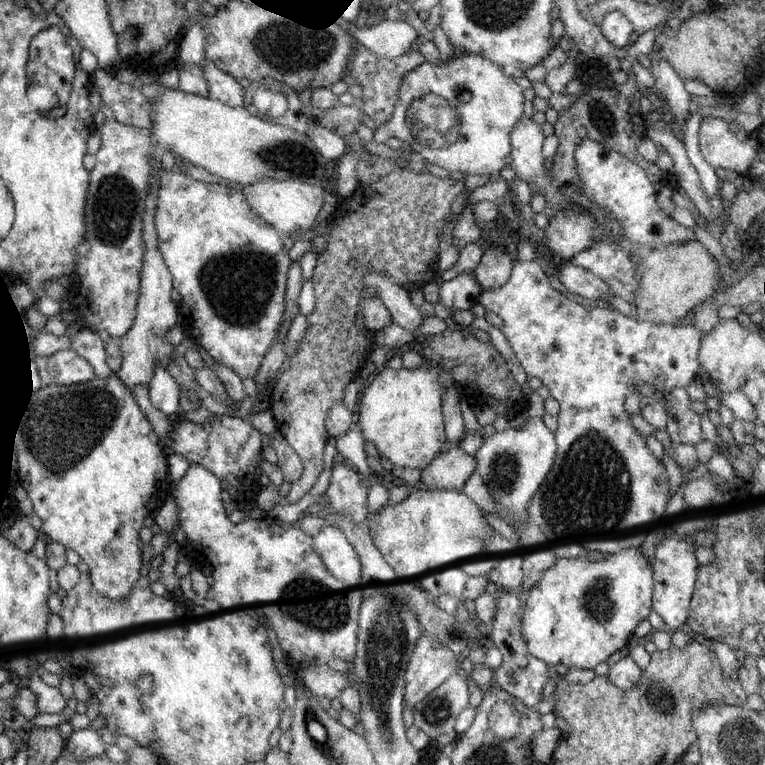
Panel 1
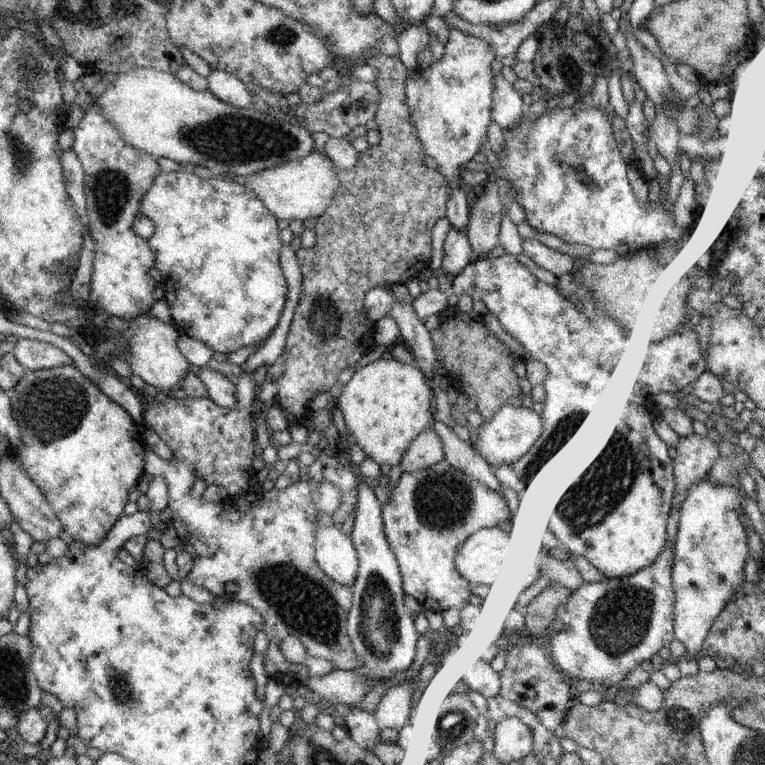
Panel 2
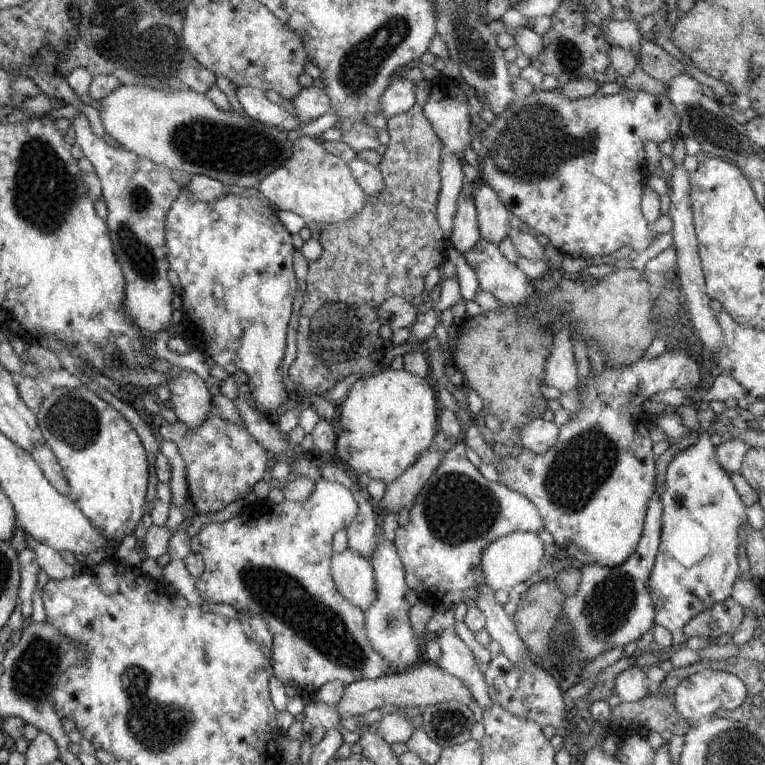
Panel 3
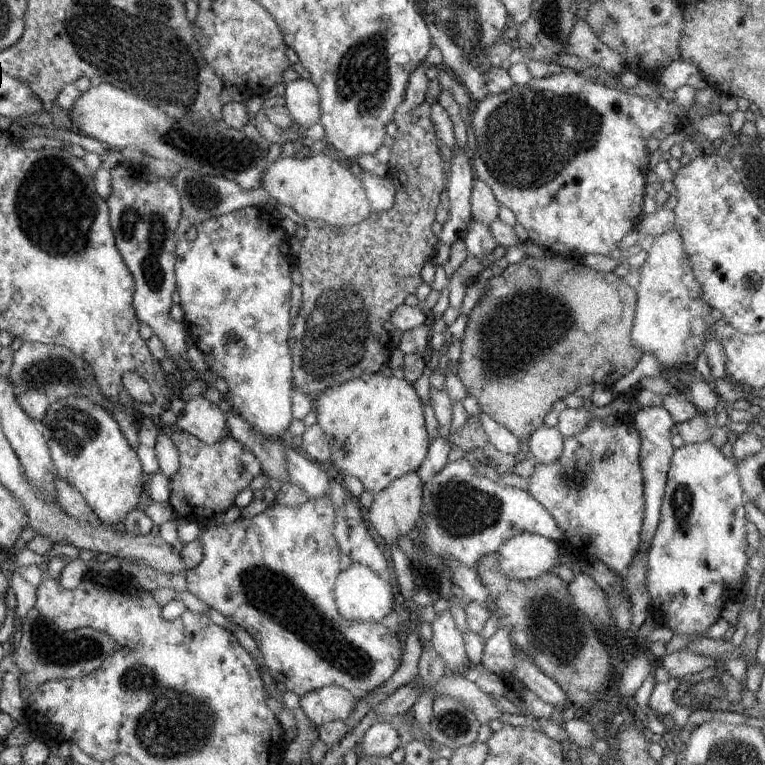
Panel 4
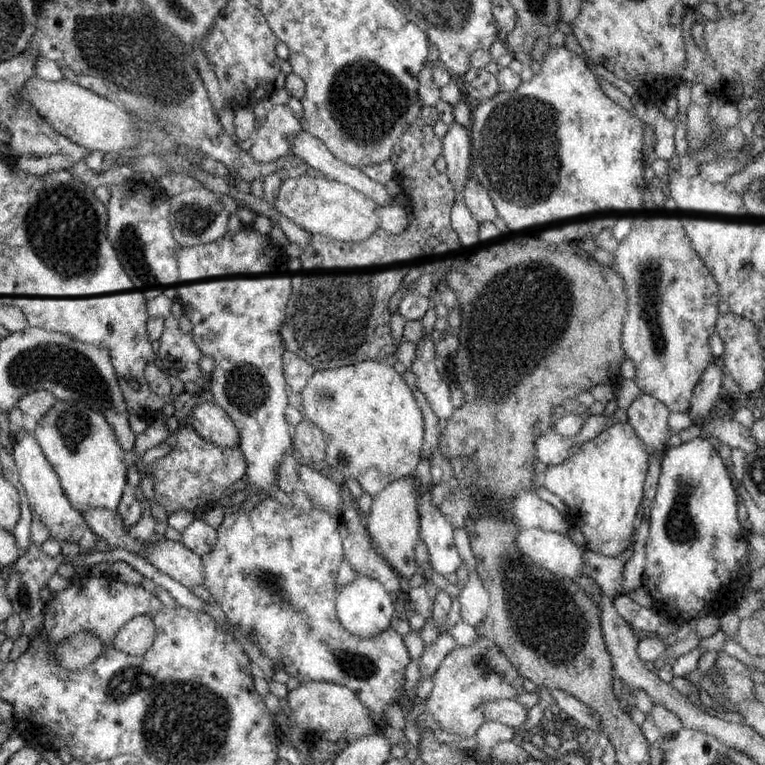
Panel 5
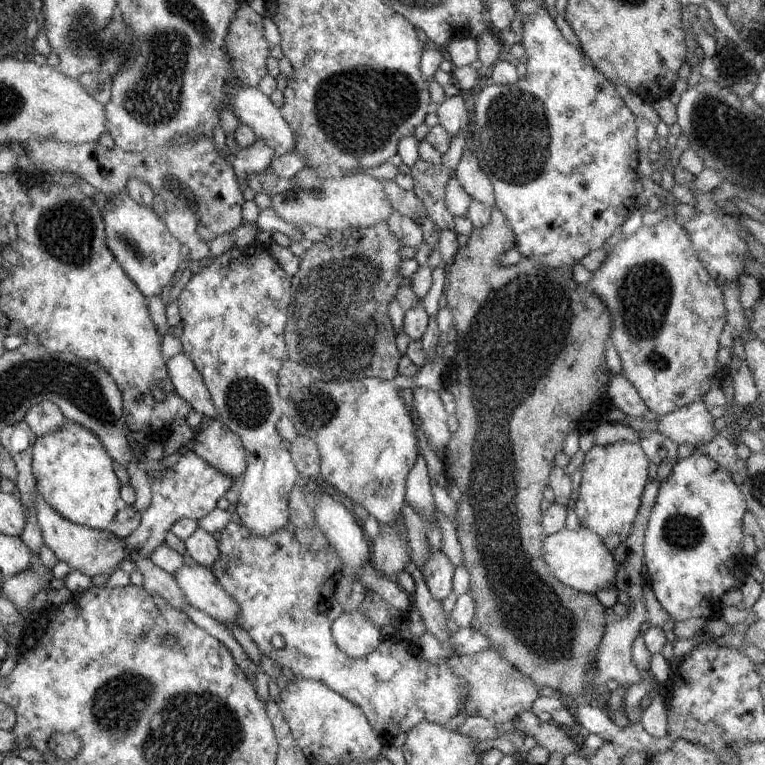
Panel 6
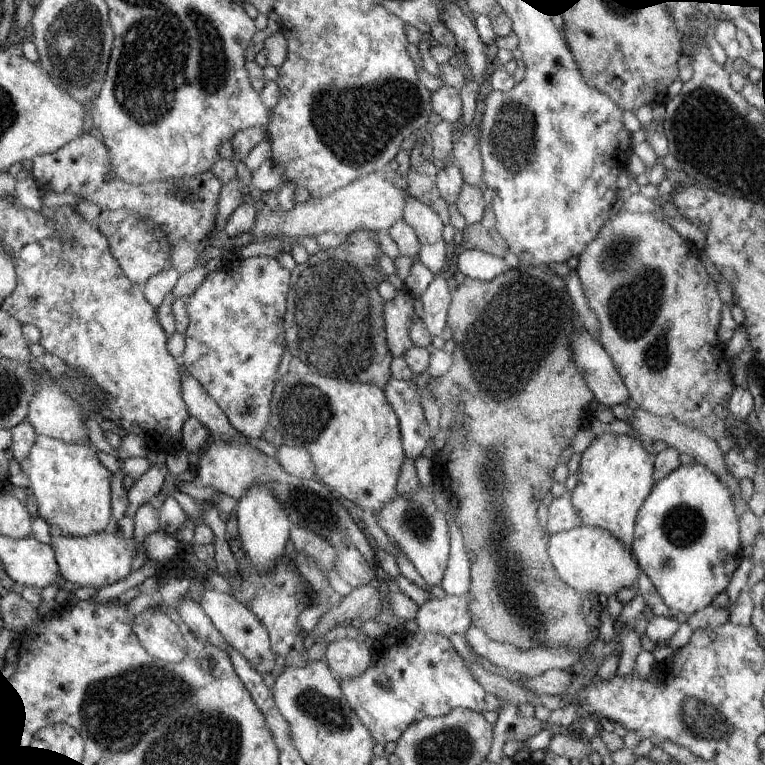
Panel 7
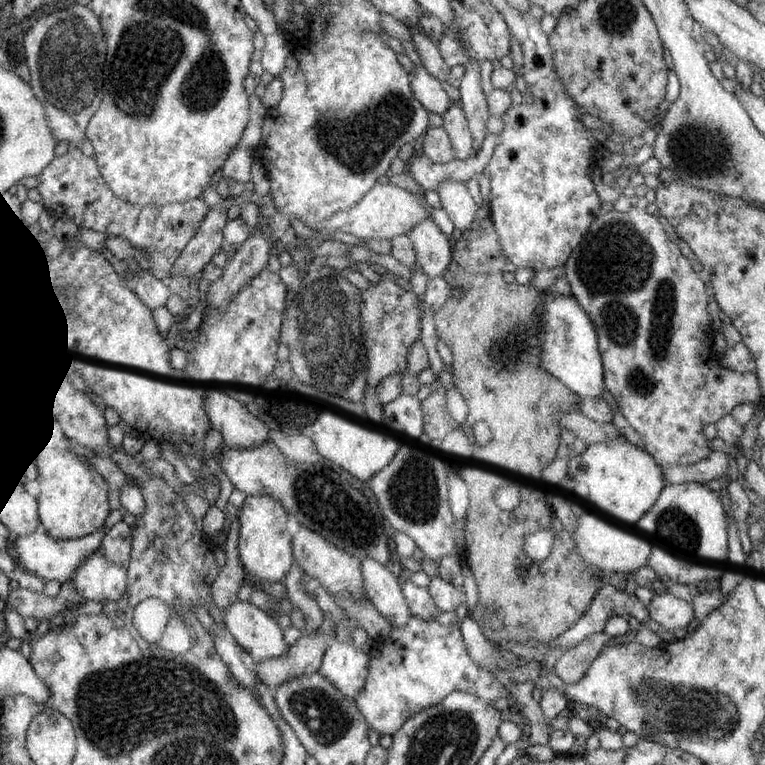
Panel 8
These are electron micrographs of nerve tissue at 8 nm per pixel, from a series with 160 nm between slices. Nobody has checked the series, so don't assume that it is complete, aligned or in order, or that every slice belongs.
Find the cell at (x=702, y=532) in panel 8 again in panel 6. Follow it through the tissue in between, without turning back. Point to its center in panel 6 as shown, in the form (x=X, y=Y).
(x=694, y=544)

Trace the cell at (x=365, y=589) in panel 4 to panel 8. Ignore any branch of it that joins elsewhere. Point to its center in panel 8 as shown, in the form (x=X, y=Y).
(x=342, y=663)

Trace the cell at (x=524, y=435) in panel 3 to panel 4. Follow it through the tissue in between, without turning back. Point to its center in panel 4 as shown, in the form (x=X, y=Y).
(x=546, y=445)

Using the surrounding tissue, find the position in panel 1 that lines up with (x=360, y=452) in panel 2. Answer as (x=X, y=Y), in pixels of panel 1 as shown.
(x=374, y=471)

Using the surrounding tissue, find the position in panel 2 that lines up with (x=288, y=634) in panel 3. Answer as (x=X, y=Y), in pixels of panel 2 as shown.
(x=275, y=627)

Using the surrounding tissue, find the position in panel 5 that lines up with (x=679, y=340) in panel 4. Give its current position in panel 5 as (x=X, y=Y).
(x=678, y=328)

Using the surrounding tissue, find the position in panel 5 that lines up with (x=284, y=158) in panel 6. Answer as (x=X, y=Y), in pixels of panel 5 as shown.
(x=285, y=168)

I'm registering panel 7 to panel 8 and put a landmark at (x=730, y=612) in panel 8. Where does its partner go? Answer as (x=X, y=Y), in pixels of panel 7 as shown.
(x=726, y=627)

